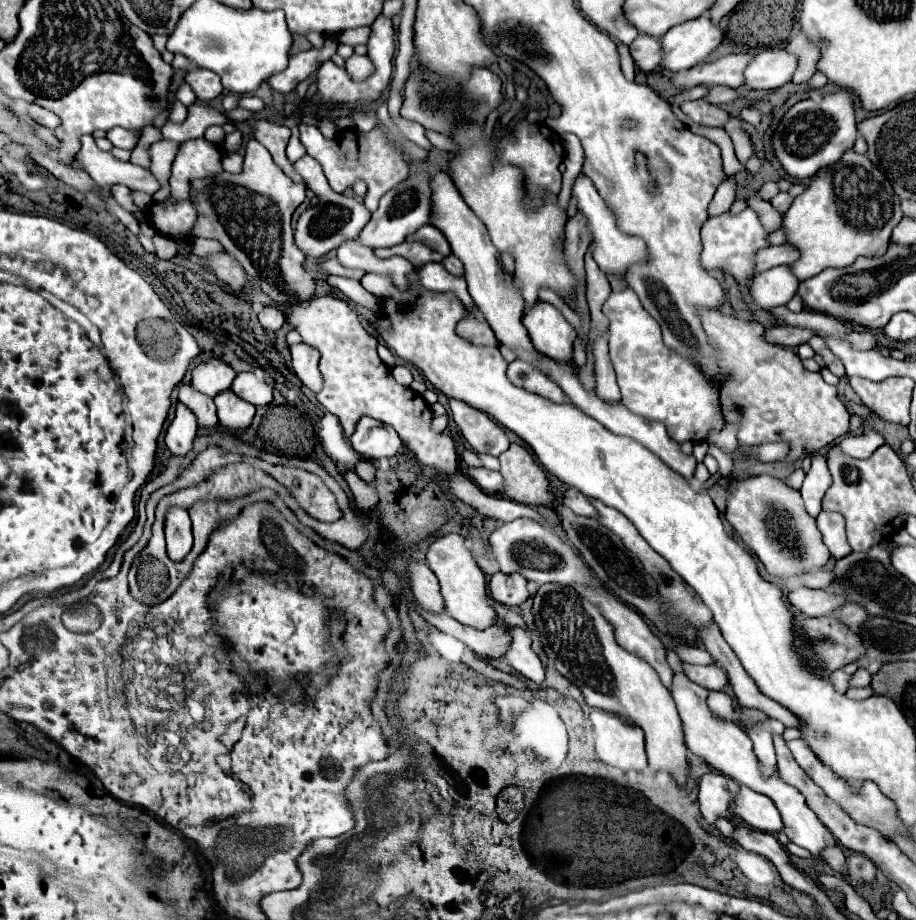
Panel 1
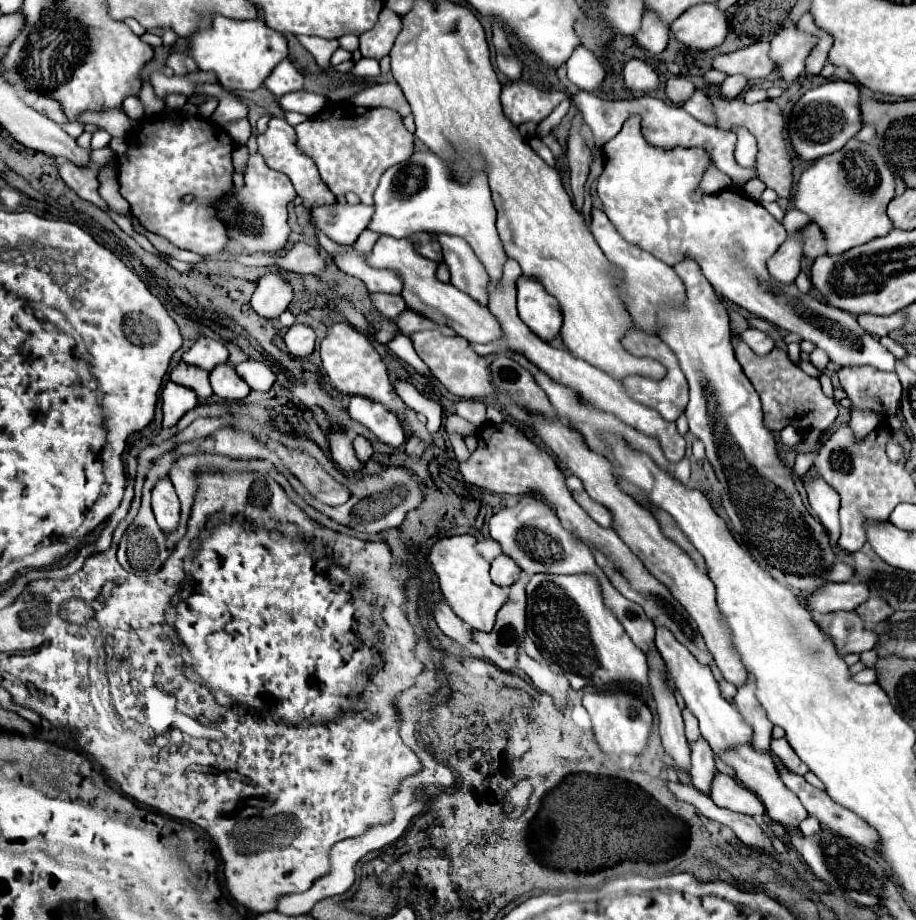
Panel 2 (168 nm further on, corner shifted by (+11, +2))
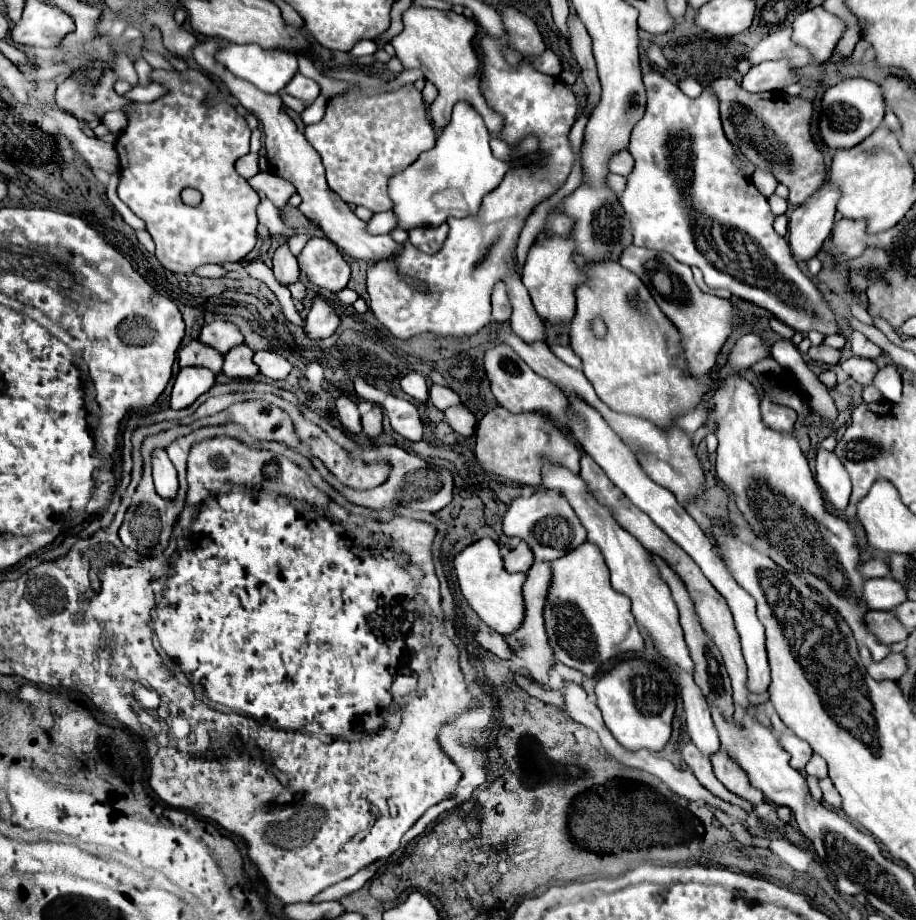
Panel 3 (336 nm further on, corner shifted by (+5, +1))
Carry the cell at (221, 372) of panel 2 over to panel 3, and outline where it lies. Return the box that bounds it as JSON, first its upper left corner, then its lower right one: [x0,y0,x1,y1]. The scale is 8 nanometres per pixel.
[223,345,257,379]

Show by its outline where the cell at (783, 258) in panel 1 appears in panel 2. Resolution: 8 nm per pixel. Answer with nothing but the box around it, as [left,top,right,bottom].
[803,224,827,258]

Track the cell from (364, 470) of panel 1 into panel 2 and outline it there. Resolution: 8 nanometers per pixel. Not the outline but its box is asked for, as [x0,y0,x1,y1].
[353,436,373,462]

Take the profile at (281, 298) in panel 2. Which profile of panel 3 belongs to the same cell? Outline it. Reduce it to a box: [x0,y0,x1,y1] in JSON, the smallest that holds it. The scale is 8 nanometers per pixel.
[273,243,299,287]

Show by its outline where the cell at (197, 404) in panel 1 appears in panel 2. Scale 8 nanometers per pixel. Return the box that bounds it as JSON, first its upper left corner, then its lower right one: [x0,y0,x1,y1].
[171,360,213,402]

